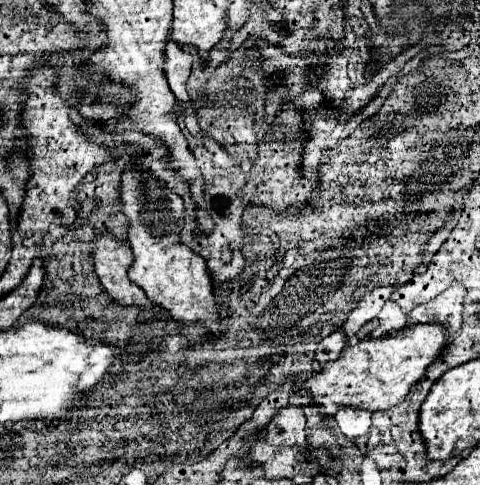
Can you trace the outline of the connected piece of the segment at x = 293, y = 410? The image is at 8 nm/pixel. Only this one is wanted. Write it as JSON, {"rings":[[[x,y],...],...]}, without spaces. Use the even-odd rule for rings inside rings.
{"rings":[[[286,406],[282,408],[266,430],[266,442],[282,444],[282,442],[306,442],[306,418],[302,414],[302,406]]]}

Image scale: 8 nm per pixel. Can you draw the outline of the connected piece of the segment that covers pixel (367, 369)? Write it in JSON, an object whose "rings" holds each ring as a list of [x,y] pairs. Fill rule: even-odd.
{"rings":[[[412,326],[410,330],[390,332],[382,338],[366,338],[356,346],[344,348],[338,360],[326,362],[320,370],[304,382],[306,392],[316,406],[322,406],[324,416],[334,416],[340,406],[354,406],[362,410],[386,410],[406,398],[410,386],[422,378],[426,366],[434,362],[444,350],[446,330],[442,326]]]}

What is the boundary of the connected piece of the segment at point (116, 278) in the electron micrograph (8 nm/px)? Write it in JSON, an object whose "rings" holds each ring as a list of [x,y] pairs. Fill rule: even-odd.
{"rings":[[[98,234],[94,240],[94,262],[104,290],[118,306],[152,308],[142,288],[128,278],[128,266],[134,262],[134,256],[126,242],[118,242],[110,234]]]}

